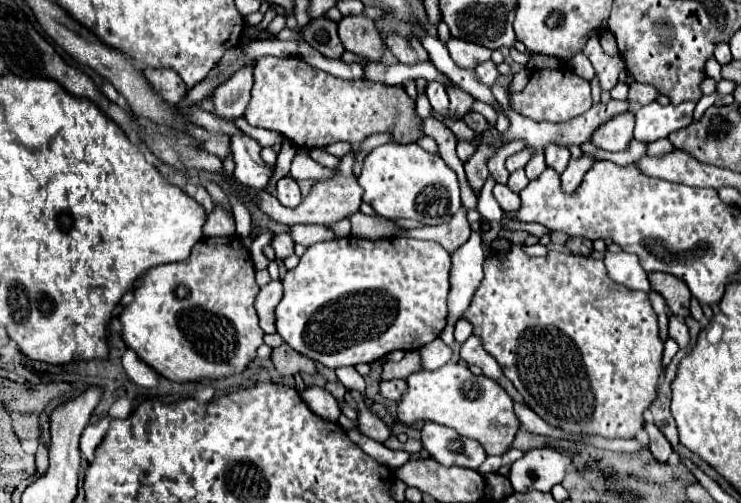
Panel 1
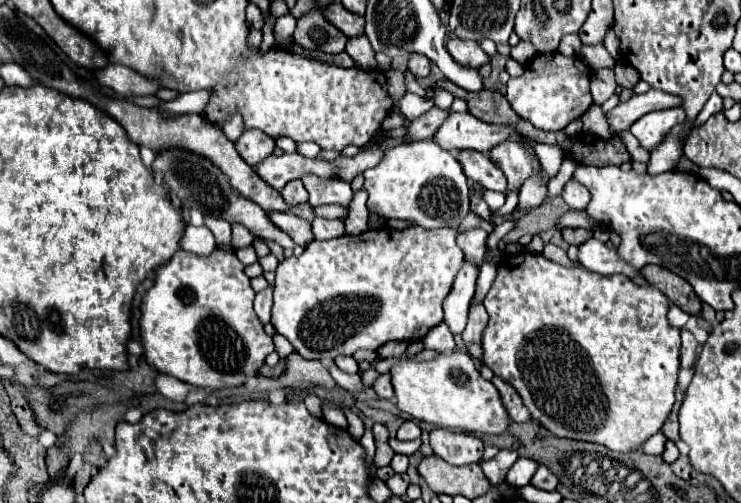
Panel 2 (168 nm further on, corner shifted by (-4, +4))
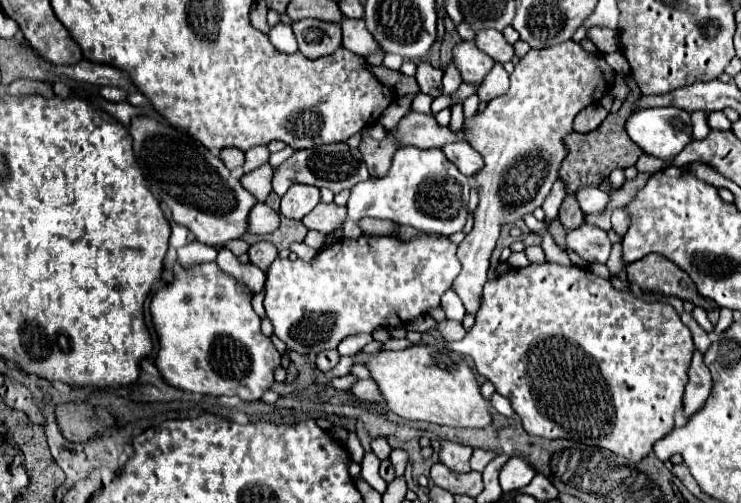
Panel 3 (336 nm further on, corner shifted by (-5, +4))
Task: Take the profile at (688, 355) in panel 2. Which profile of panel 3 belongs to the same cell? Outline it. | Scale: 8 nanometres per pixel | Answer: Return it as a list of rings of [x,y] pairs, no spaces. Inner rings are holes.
[[[699,349],[693,351],[693,359],[687,375],[689,375],[689,383],[685,387],[683,407],[685,407],[685,417],[691,417],[697,409],[703,407],[703,403],[711,393],[711,375],[707,365],[703,363],[703,353]]]

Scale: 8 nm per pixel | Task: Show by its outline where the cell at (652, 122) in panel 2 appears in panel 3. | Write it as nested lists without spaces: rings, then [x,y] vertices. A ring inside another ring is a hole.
[[[677,107],[635,111],[625,129],[647,155],[659,159],[675,157],[691,141],[689,113]]]

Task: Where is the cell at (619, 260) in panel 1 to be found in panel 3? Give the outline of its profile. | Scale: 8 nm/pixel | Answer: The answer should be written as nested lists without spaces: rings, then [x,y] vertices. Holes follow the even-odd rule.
[[[583,223],[579,229],[573,229],[567,233],[567,247],[573,249],[589,265],[607,263],[611,241],[603,229]]]

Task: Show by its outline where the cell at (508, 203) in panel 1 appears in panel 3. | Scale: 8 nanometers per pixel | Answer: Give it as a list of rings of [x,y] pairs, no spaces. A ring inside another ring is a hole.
[[[457,141],[457,143],[449,143],[441,149],[449,161],[453,161],[467,177],[475,177],[475,173],[479,173],[479,169],[483,169],[483,157],[479,157],[479,153],[475,153],[475,149],[471,149],[471,145],[467,145],[467,141]]]

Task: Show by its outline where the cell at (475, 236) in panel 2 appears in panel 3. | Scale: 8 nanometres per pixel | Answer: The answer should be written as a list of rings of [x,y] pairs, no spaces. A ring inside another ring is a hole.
[[[565,41],[561,45],[555,45],[551,49],[541,49],[541,51],[531,49],[515,65],[515,71],[509,77],[511,79],[509,91],[505,95],[493,99],[481,115],[475,115],[473,119],[467,119],[463,123],[465,139],[485,159],[483,171],[475,179],[471,179],[471,183],[479,189],[479,207],[475,209],[473,231],[463,239],[463,243],[457,249],[457,257],[463,265],[463,269],[461,269],[459,277],[453,281],[453,289],[461,297],[469,315],[475,315],[479,311],[479,301],[483,297],[483,285],[487,281],[489,257],[495,249],[495,241],[499,237],[501,225],[515,223],[525,213],[533,213],[537,207],[543,205],[553,183],[559,179],[559,165],[567,153],[567,149],[563,145],[563,137],[573,131],[571,125],[573,125],[575,115],[581,109],[585,109],[587,105],[599,101],[603,95],[609,93],[609,83],[601,71],[601,65],[603,65],[601,57],[585,53],[581,49],[581,45],[577,45],[573,41]]]

